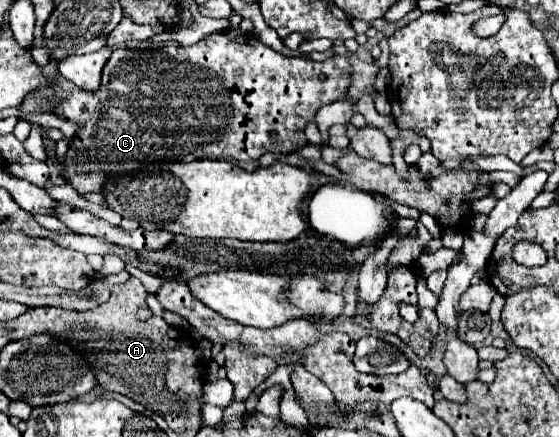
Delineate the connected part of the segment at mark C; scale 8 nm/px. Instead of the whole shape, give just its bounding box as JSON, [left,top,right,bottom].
[56,33,352,193]

